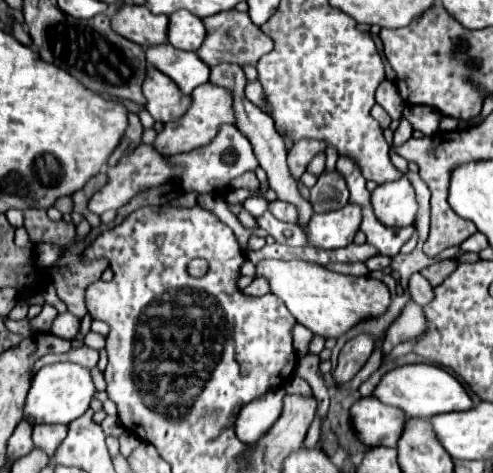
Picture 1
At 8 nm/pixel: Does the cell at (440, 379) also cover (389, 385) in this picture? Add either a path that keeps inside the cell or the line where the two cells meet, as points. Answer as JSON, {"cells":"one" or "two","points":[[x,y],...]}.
{"cells":"one","points":[[414,386]]}

